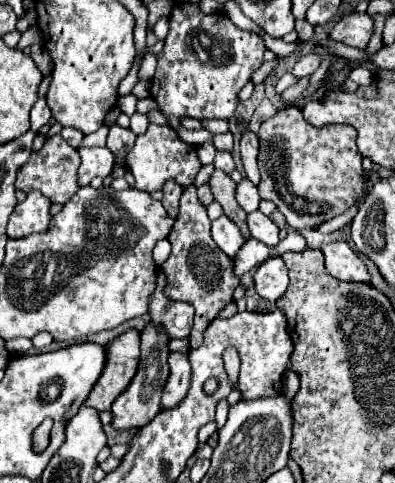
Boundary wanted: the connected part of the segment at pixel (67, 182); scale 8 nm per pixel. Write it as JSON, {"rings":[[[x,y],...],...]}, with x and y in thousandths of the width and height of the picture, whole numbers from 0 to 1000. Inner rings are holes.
{"rings":[[[137,280],[111,296],[111,304],[96,317],[81,317],[71,337],[51,346],[41,387],[76,400],[76,395],[101,395],[106,404],[127,408],[132,420],[167,420],[197,391],[203,383],[192,379],[192,354],[203,346],[203,321],[187,304],[177,304],[152,280]]]}

